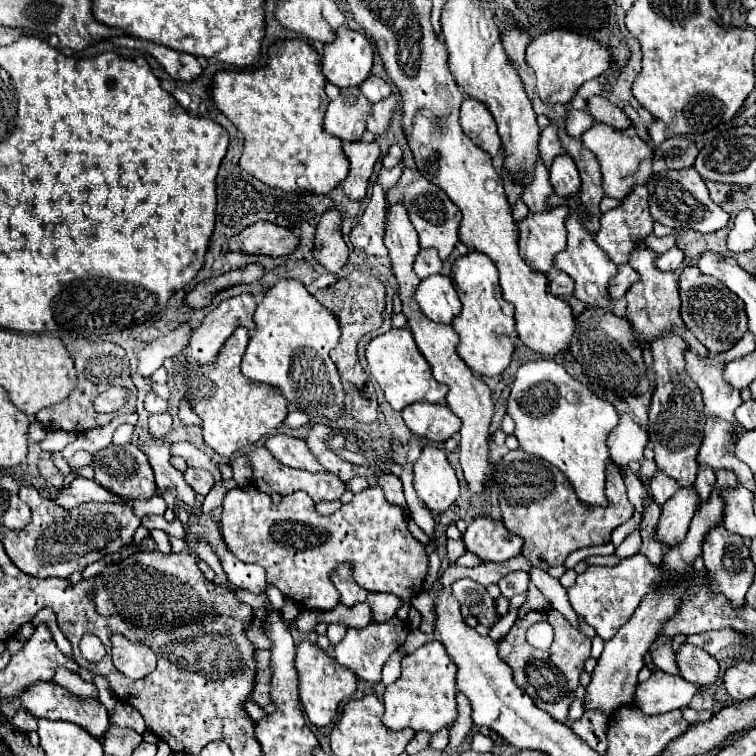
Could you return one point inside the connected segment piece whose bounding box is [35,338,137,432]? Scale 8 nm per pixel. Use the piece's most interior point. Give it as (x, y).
(99, 364)

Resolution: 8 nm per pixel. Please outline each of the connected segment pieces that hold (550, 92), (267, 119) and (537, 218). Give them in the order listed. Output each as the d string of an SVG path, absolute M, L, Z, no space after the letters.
M551 30L529 42L525 60L535 70L539 96L547 104L567 104L583 82L597 78L611 68L607 48L599 46L593 38L583 38L567 30Z
M291 38L269 46L265 66L247 72L225 70L213 78L211 96L215 106L245 138L239 166L271 188L325 194L337 188L349 172L341 140L323 130L327 80L321 74L319 60L319 52L305 40Z
M557 206L541 214L529 214L519 226L519 250L521 258L537 272L549 272L553 268L555 254L567 246L565 216L569 208Z

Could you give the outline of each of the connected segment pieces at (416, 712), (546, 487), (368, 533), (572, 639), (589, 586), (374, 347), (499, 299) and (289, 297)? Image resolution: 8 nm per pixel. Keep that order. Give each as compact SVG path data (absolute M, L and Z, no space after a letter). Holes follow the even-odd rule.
M439 640L427 642L421 648L417 648L413 654L407 654L401 660L401 676L385 690L383 724L391 730L413 728L415 732L425 730L429 734L449 728L457 718L455 676L457 676L457 666L447 656L445 646L441 646Z
M513 450L507 452L501 462L495 466L495 474L493 480L499 486L499 504L503 510L503 524L517 536L523 538L523 552L525 558L537 566L537 568L551 568L551 566L561 566L565 562L565 558L585 546L597 546L597 544L607 544L611 540L611 532L625 524L631 516L633 516L633 504L627 498L627 488L625 482L621 478L621 470L617 464L609 462L607 466L607 506L589 506L577 500L571 484L567 482L567 478L549 462L537 458L537 456L529 456L523 450Z
M253 486L233 488L223 500L221 534L235 558L263 566L267 572L267 584L281 590L281 594L295 602L299 608L309 610L330 610L339 603L339 593L331 582L331 572L339 564L351 564L351 576L361 588L369 592L389 592L401 600L411 600L417 596L423 590L423 580L429 572L425 546L411 536L407 530L405 512L399 506L387 502L379 486L365 488L363 492L355 494L351 502L343 504L329 516L319 514L313 500L305 492L289 494L279 504L273 504L265 492Z
M547 610L547 612L529 612L523 620L517 620L509 634L497 642L499 646L499 658L511 666L515 672L515 684L525 690L537 708L545 710L553 718L565 722L567 720L567 710L571 702L575 700L575 690L579 686L579 674L583 672L583 664L591 654L591 640L583 636L577 628L573 628L567 618L557 612L557 610ZM535 622L549 622L555 630L555 640L549 650L535 650L529 646L525 640L525 630L535 624Z
M635 554L631 558L625 558L619 566L605 568L605 566L589 566L583 574L577 576L577 582L573 588L567 590L569 602L573 610L589 624L595 628L595 632L603 638L609 640L615 636L615 632L629 620L629 616L635 612L639 606L641 598L657 586L663 570L651 566L647 558L641 554Z
M391 328L389 332L373 338L367 344L365 356L367 356L371 376L379 382L379 386L381 386L387 402L393 406L393 410L403 410L405 406L409 406L413 402L441 404L445 400L447 386L439 384L433 378L431 366L425 360L425 356L419 352L409 328Z
M473 250L455 260L453 282L463 302L461 314L455 316L451 322L451 326L459 334L457 354L473 372L481 376L497 376L509 366L515 350L515 340L517 340L513 306L501 294L497 268L491 262L491 258Z
M283 278L265 292L263 300L259 302L255 310L255 332L249 338L249 346L241 362L241 372L253 382L265 382L279 388L293 408L307 412L311 418L335 420L343 414L345 392L343 392L337 368L329 358L329 352L337 346L339 334L341 332L339 332L339 324L335 316L323 304L319 304L299 280Z

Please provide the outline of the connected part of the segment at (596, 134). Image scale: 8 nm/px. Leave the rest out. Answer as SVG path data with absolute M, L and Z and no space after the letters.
M595 122L595 126L581 136L581 142L583 142L583 146L585 146L587 150L591 150L591 152L597 156L597 160L599 160L599 164L601 164L601 174L603 174L603 190L605 190L605 194L611 196L611 198L623 200L623 198L631 192L633 186L645 184L645 182L649 180L651 172L653 172L653 170L651 170L653 152L651 152L651 148L635 134L633 128L627 128L627 132L623 132L623 130L611 128L611 126L607 126L607 124L603 124L603 122Z

